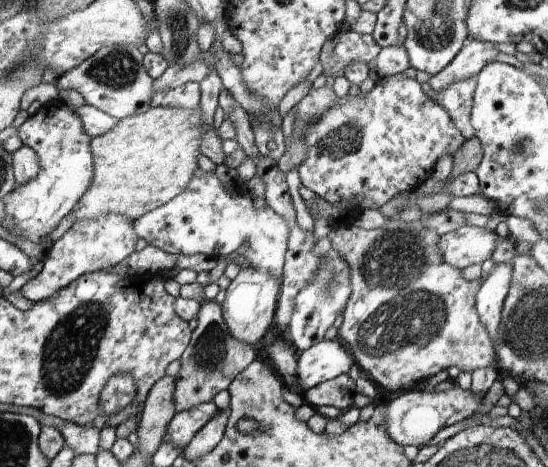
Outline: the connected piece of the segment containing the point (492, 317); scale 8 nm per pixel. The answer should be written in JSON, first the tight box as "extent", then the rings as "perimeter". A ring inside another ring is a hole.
{"extent":[476,263,512,342],"perimeter":[[[494,263],[492,271],[479,287],[476,296],[476,309],[479,311],[480,321],[491,334],[492,342],[496,342],[498,325],[502,307],[512,283],[512,267],[509,263]]]}

